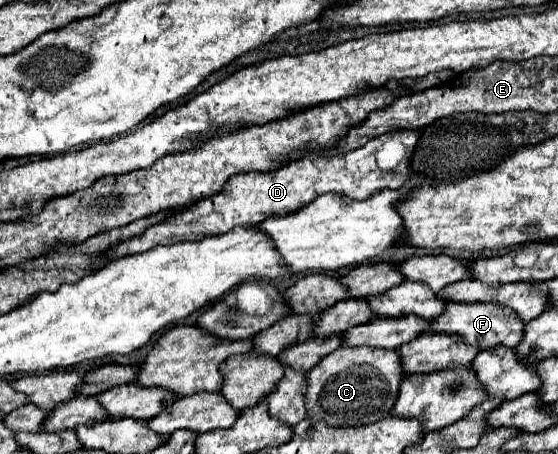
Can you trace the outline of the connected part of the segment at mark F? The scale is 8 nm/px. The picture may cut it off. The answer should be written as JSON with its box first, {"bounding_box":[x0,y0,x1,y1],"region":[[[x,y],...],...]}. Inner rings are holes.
{"bounding_box":[431,304,525,348],"region":[[[447,304],[445,312],[431,322],[431,332],[447,332],[459,334],[463,340],[477,348],[493,348],[493,346],[509,346],[515,348],[519,340],[523,340],[525,324],[511,312],[511,308],[503,308],[501,304]]]}

